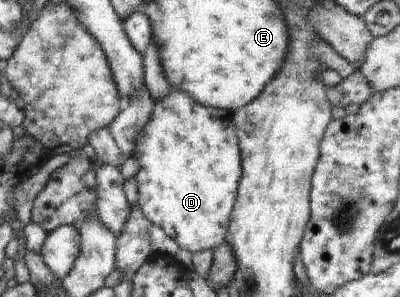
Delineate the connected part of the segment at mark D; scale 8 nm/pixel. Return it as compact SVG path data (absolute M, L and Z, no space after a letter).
M171 85L171 92L163 100L155 102L150 119L141 129L141 132L138 132L137 139L134 142L132 157L135 158L139 165L139 170L135 177L139 195L137 206L152 225L162 228L166 235L177 243L180 249L185 249L190 253L204 251L205 249L214 250L224 243L228 234L230 214L237 198L240 178L242 178L241 151L239 150L238 136L234 132L232 116L228 116L228 113L224 113L220 109L196 103L186 92Z

